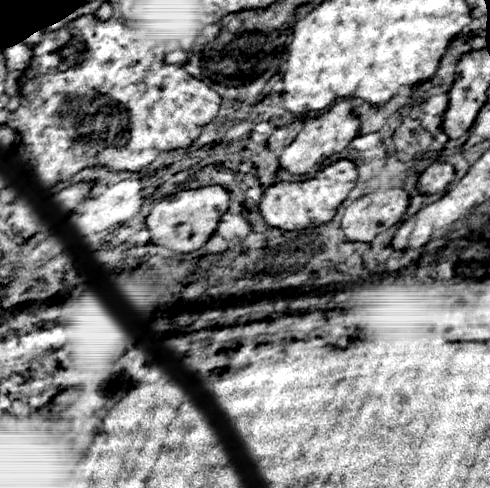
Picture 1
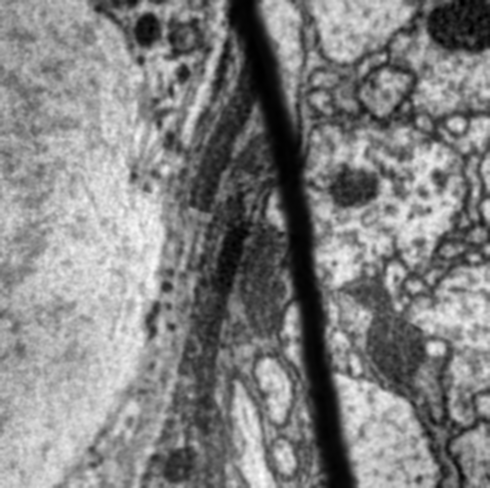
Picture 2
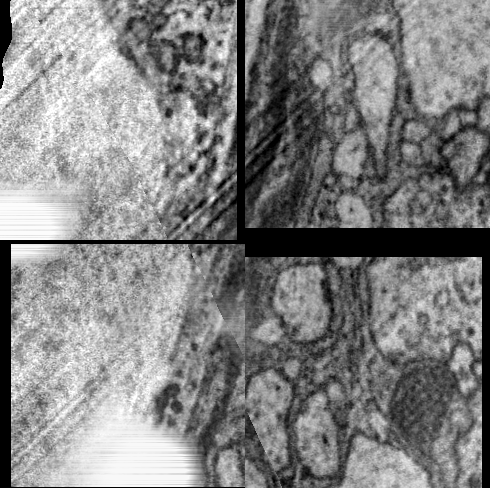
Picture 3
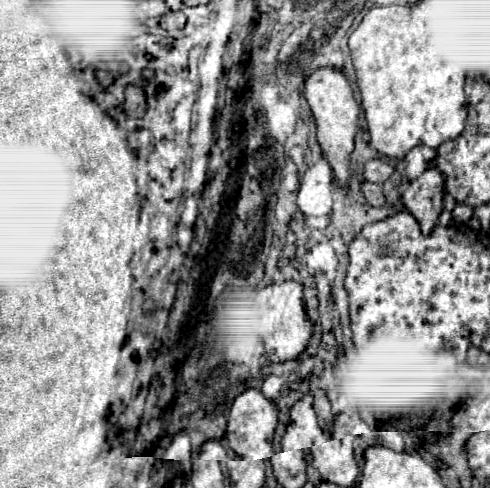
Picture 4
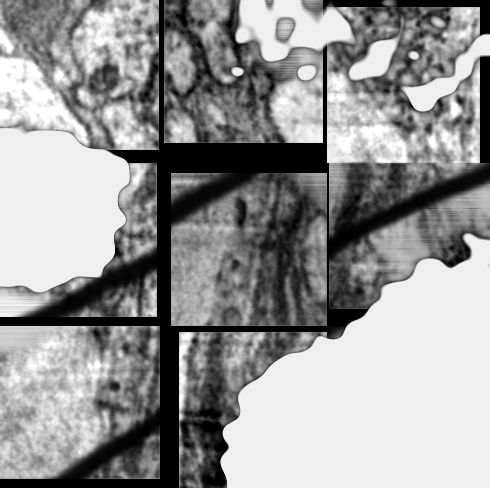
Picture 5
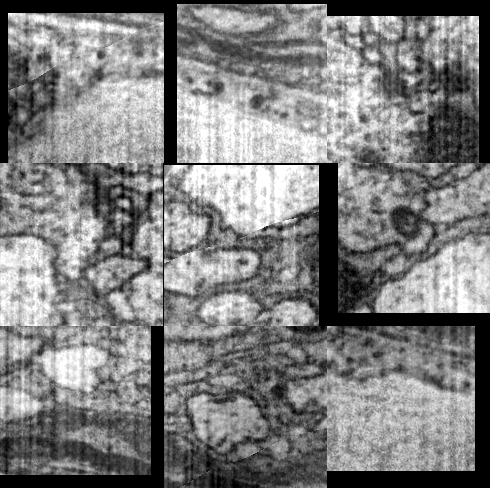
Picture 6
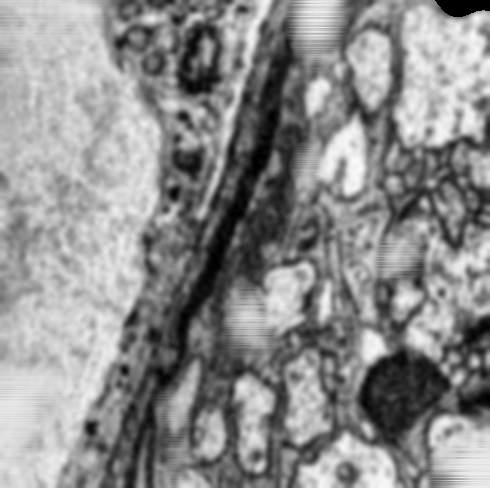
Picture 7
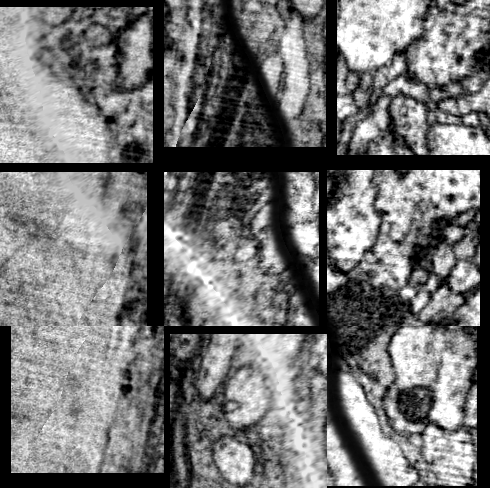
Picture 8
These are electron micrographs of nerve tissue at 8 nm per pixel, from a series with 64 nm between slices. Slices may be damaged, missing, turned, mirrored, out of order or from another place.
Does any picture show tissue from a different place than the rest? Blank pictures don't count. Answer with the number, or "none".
none

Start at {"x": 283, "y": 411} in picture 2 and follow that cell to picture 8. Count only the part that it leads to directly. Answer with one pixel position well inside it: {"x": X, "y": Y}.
{"x": 243, "y": 387}

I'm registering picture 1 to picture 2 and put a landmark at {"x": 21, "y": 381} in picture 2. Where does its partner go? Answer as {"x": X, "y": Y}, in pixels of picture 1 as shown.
{"x": 441, "y": 429}

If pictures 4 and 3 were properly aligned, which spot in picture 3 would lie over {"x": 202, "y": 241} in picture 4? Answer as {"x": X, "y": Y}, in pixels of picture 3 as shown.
{"x": 227, "y": 200}

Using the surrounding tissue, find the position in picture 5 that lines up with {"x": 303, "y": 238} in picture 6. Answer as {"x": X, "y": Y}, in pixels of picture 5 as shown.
{"x": 254, "y": 136}

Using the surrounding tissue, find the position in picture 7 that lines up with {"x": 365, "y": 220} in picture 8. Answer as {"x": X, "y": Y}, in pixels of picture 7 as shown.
{"x": 416, "y": 289}

